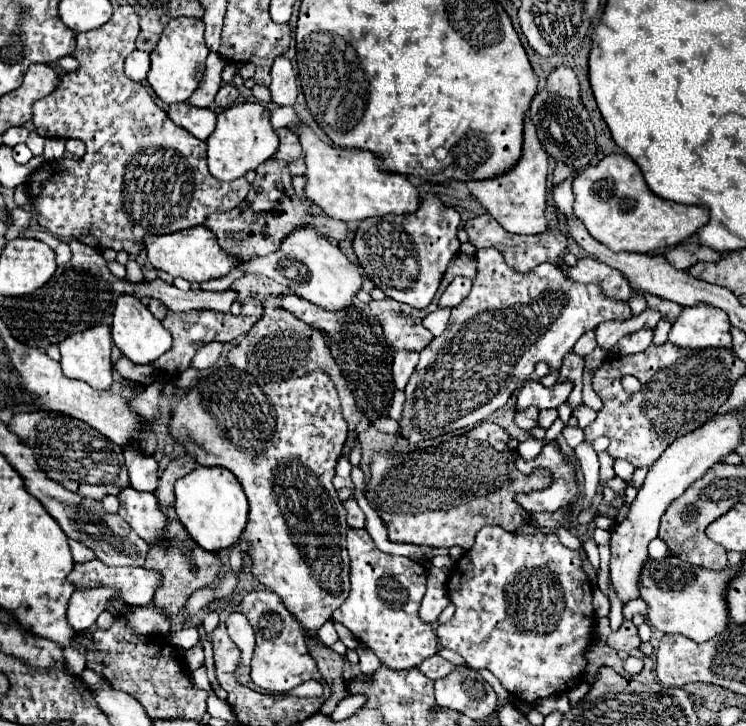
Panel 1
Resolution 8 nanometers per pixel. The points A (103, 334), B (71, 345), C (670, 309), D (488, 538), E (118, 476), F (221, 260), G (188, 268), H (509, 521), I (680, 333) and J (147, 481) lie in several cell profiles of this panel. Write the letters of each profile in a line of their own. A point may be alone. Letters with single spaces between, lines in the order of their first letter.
A B
C
D
E
F G
H
I
J

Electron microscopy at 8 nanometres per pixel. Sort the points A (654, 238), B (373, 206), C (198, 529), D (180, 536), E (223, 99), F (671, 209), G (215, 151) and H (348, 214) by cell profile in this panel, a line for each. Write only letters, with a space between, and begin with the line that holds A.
A F
B H
C
D
E
G

